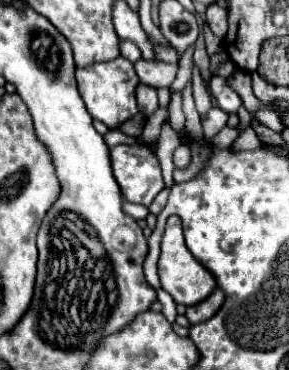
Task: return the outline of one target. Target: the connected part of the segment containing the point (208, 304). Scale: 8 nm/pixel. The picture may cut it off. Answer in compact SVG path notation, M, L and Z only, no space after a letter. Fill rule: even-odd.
M215 288L209 298L205 298L203 302L199 302L199 304L195 304L195 306L189 306L185 316L189 318L191 324L205 322L205 320L209 320L209 318L219 310L221 302L223 302L223 292L221 292L219 288Z

